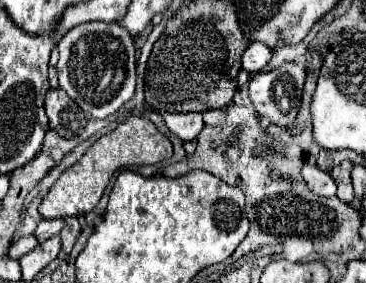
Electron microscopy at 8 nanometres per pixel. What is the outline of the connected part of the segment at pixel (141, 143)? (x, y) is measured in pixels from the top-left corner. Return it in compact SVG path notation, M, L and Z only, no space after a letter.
M131 116L127 122L119 124L117 130L101 136L77 164L73 164L59 176L59 180L53 184L49 194L43 198L43 204L39 204L39 214L41 218L63 218L63 220L71 216L79 218L91 212L99 204L105 188L109 186L117 170L129 166L157 164L163 162L165 158L171 158L171 154L173 154L173 146L167 136L159 134L149 120Z

